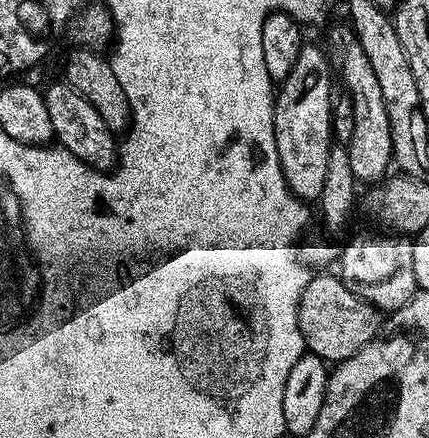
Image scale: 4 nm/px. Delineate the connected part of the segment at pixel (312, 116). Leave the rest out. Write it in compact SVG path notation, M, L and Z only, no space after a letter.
M305 44L301 48L301 56L297 56L297 64L293 64L293 72L289 72L289 76L285 76L283 82L278 83L277 93L275 96L275 139L277 140L277 156L279 157L279 163L281 164L281 172L285 176L287 181L287 187L296 194L298 198L304 200L318 200L321 196L321 188L325 188L325 172L329 168L329 156L331 155L331 147L333 145L332 133L331 133L331 112L333 95L331 96L331 78L333 82L333 74L331 74L327 68L327 62L329 66L329 58L322 54L317 47L311 46L311 44Z

